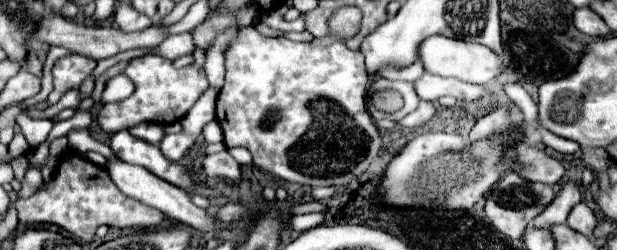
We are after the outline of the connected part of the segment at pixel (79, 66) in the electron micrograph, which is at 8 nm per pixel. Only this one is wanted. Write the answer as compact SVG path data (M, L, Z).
M69 54L59 58L53 66L53 92L47 98L49 104L55 104L65 92L79 88L95 66L97 66L95 60L81 54Z

